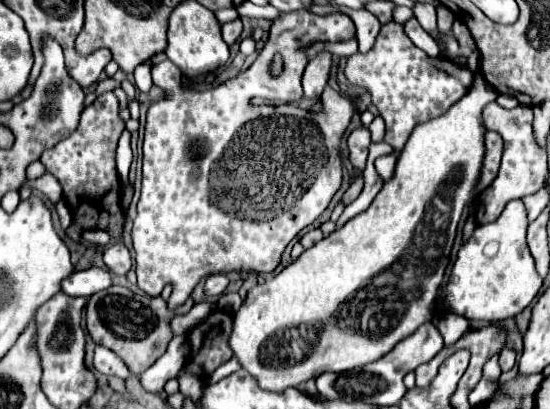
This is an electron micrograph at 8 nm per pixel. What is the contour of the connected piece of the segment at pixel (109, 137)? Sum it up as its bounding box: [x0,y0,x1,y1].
[42,91,124,241]

